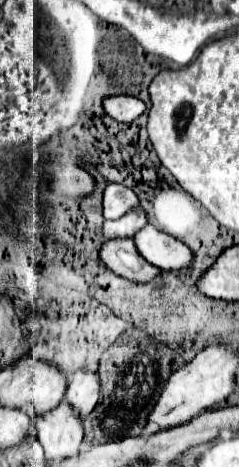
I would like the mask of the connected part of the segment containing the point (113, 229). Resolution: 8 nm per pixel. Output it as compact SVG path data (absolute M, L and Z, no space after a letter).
M138 206L138 210L132 210L132 214L120 218L120 220L106 220L102 226L104 240L114 240L114 238L134 238L138 230L146 226L144 210Z

